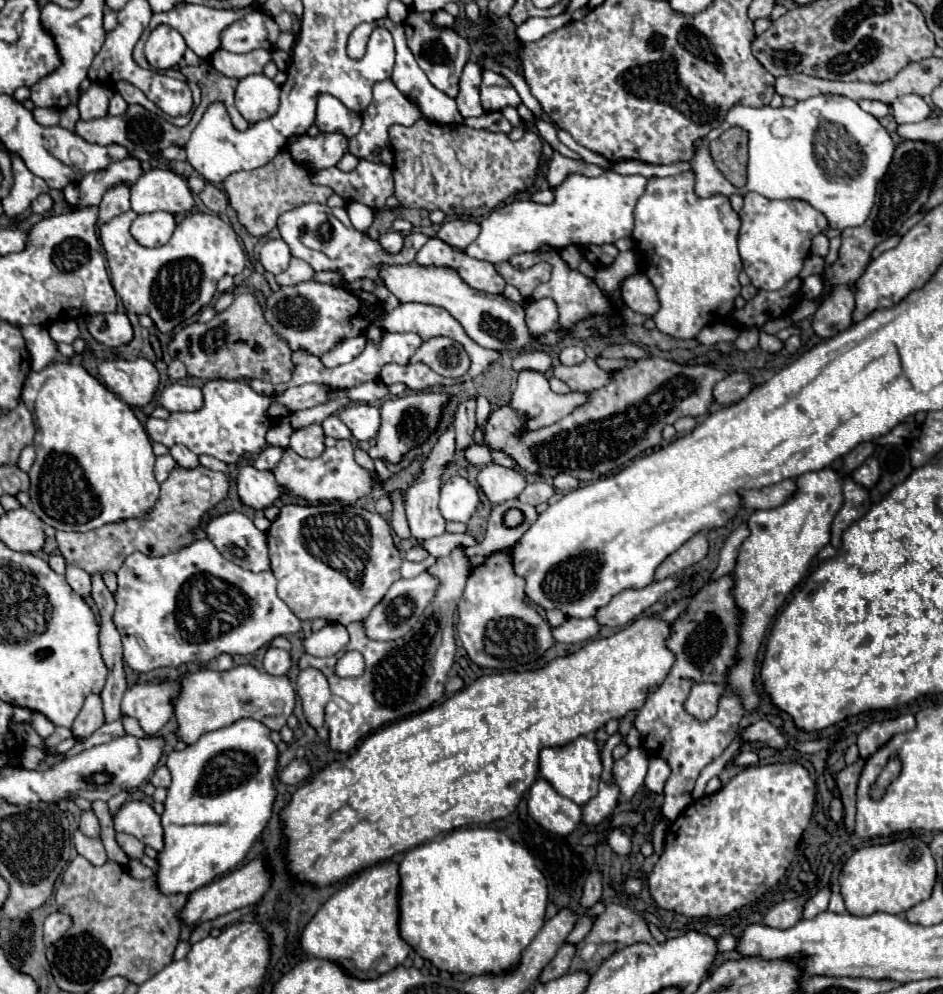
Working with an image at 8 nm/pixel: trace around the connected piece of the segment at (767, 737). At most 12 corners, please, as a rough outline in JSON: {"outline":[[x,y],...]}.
{"outline":[[764,720],[742,728],[740,738],[760,740],[772,748],[786,746],[770,722]]}

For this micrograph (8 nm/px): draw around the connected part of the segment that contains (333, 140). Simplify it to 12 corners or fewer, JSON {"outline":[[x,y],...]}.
{"outline":[[300,136],[288,152],[314,170],[336,166],[346,136]]}

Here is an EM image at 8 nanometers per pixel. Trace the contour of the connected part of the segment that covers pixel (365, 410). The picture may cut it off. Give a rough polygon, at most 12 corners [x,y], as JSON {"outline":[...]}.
{"outline":[[356,402],[338,412],[356,440],[372,440],[380,410]]}

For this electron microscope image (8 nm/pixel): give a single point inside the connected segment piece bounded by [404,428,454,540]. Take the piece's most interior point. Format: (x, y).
(421, 498)

